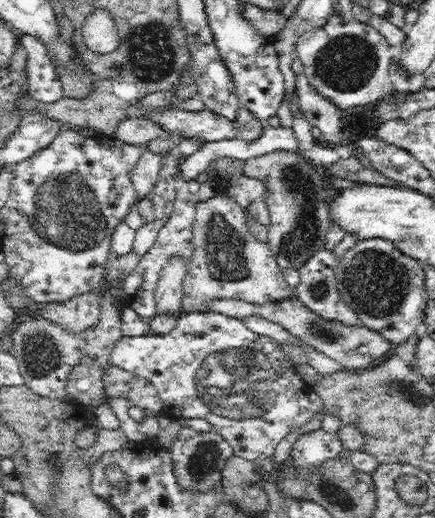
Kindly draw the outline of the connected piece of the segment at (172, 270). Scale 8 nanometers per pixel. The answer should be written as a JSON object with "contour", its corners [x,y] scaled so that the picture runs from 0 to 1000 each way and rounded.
{"contour":[[[398,496],[382,508],[354,562],[354,606],[402,606],[418,597],[418,544],[432,514],[421,496]]]}

